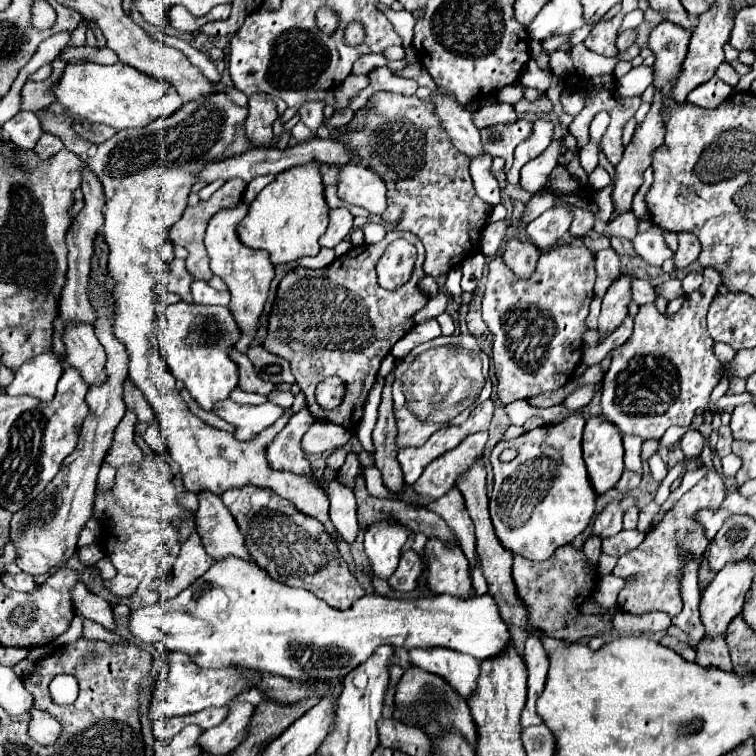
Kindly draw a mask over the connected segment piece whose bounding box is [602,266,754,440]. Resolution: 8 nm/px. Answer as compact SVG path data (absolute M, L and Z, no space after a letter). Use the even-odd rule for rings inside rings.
M710 266L704 268L702 286L684 298L682 308L672 318L664 318L662 322L658 322L658 310L654 304L640 306L640 312L634 318L634 334L622 348L612 352L612 364L602 384L602 414L612 424L616 424L620 432L640 436L642 440L660 440L670 426L690 426L698 408L710 408L712 413L716 413L730 406L738 406L742 402L754 402L754 398L748 392L744 392L740 395L725 395L717 401L716 406L710 404L710 392L718 384L720 362L712 352L712 338L708 334L704 318L708 306L712 304L712 296L718 294L720 284L722 274Z

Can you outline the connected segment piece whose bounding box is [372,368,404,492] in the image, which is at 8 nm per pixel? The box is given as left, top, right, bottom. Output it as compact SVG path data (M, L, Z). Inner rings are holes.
M394 368L386 376L386 386L382 392L382 404L378 408L376 428L372 432L374 440L374 460L376 468L380 468L384 476L384 484L390 492L400 492L404 488L402 470L398 464L398 450L396 450L396 418L392 414L392 384L394 384Z

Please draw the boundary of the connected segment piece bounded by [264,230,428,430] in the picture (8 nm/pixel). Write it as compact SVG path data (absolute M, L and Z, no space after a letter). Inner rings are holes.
M390 230L378 244L356 246L326 268L310 270L298 266L282 278L268 318L264 348L290 362L292 374L306 394L308 410L316 418L330 420L346 430L356 428L382 358L414 326L412 316L428 302L428 298L418 290L418 280L424 276L422 262L424 246L418 236L412 232ZM398 238L406 238L418 250L414 272L404 286L384 290L376 280L376 264L386 252L388 244ZM326 376L340 376L346 384L346 396L334 410L322 408L314 396L316 386Z

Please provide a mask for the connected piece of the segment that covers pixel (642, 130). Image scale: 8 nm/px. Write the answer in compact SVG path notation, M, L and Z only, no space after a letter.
M654 90L654 102L652 102L652 106L650 106L650 112L646 114L646 120L636 128L636 134L634 134L632 142L624 148L624 156L622 156L620 164L616 166L614 190L612 190L614 212L612 212L610 222L616 220L620 214L632 210L632 198L634 198L636 190L642 186L642 182L644 182L644 170L650 166L654 150L664 142L664 120L662 120L662 116L660 116L660 110L662 110L662 96L660 96L660 90Z

